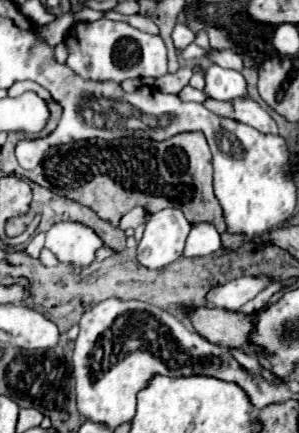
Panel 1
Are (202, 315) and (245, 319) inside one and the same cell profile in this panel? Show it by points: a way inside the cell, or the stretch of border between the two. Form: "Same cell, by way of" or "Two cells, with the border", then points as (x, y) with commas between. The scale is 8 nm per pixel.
Same cell, by way of (224, 323)

